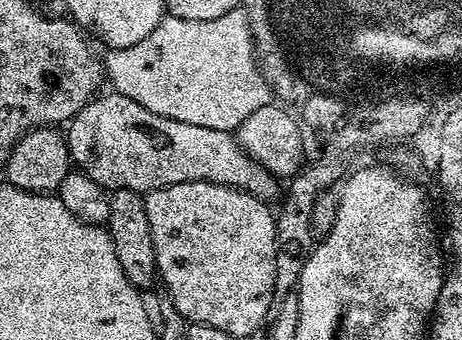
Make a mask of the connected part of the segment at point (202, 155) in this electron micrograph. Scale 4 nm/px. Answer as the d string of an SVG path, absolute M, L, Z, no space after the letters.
M102 93L91 99L84 109L80 109L80 113L69 120L64 131L71 164L77 170L85 171L101 187L127 187L145 193L177 183L219 183L225 187L247 191L263 201L273 200L273 195L279 194L279 180L248 155L231 132L208 129L204 125L188 125L188 121L172 121L168 117L152 113L152 109L144 109L144 105L132 101L132 97L109 94Z

